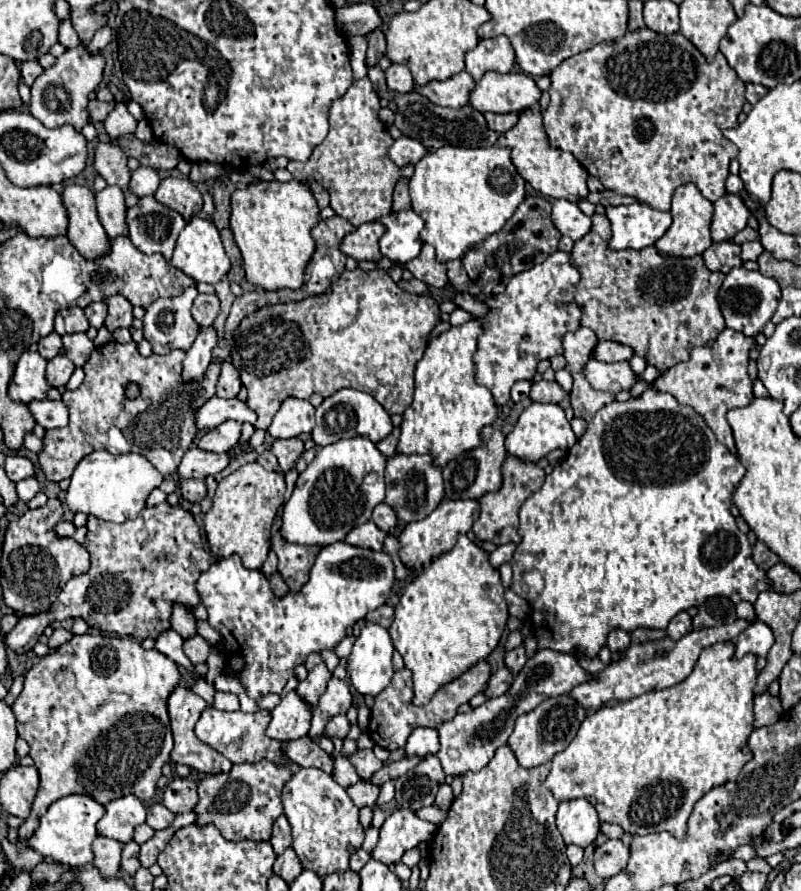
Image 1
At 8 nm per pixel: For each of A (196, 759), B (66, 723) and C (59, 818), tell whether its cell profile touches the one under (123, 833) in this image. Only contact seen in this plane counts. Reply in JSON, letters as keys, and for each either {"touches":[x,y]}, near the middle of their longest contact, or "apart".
{"A":"apart","B":{"touches":[126,794]},"C":{"touches":[99,820]}}

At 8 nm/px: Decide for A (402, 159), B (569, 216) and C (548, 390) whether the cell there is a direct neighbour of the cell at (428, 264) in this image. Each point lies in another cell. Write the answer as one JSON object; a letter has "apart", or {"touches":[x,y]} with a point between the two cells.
{"A":"apart","B":"apart","C":"apart"}

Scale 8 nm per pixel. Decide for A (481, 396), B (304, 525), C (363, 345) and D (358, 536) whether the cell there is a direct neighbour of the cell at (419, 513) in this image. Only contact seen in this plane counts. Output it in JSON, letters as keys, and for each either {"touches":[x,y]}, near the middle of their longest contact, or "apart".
{"A":{"touches":[421,454]},"B":{"touches":[384,480]},"C":"apart","D":"apart"}

